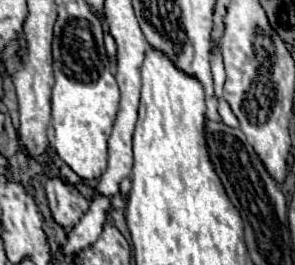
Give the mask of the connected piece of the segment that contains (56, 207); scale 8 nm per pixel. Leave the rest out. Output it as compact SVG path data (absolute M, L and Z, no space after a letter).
M51 178L47 184L49 184L47 200L49 200L49 208L53 212L53 218L63 228L69 230L81 218L83 210L87 210L87 200L61 178Z

